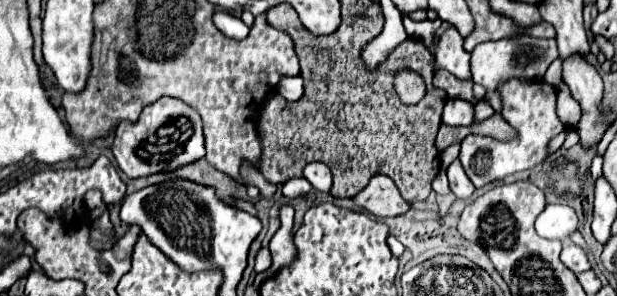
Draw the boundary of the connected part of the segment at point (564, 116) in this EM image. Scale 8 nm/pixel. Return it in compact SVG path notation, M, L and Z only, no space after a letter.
M565 83L557 85L557 113L559 113L559 119L567 127L577 127L579 125L577 121L581 121L581 117L583 117L579 101L575 101L571 97L571 91L567 89Z

